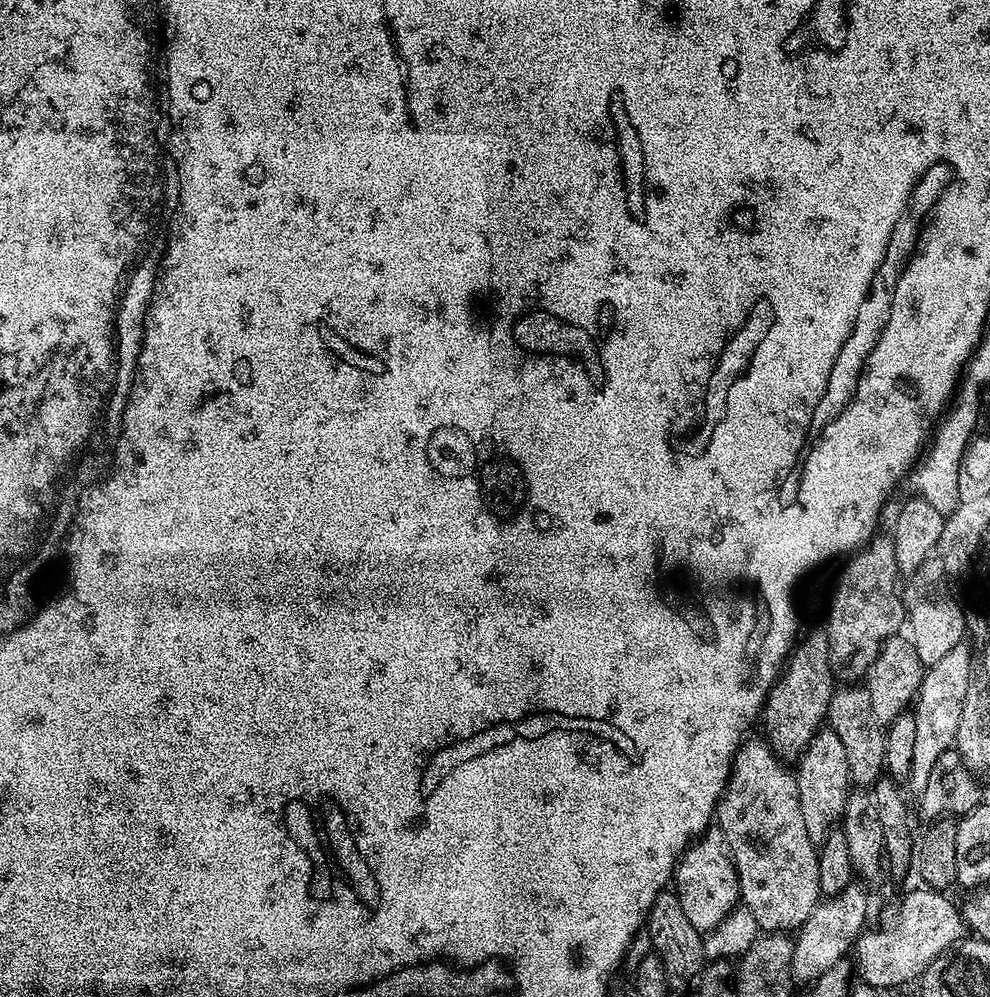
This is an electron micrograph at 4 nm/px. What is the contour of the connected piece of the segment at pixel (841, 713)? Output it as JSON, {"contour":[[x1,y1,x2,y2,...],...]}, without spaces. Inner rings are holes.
{"contour":[[840,686,835,689,829,704,827,723,838,734,842,746,846,746,846,762,850,766,851,781,858,786,872,786,886,772,886,728,874,714,874,705,870,702,867,687,844,687,848,688]]}

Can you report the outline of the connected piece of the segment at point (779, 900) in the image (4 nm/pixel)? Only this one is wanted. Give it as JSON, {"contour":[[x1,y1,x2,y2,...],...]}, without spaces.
{"contour":[[745,739,736,751,736,761,732,763,732,773,716,806,714,820,728,835,736,873,740,878,743,907,749,908,754,918,758,918,765,933,787,933,802,927,822,899,818,886,818,848,810,838,806,821,802,818,800,791,793,769,776,754,767,739,752,739]]}

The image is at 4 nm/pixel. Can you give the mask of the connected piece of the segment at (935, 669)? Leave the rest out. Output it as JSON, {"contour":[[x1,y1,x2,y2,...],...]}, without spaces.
{"contour":[[966,640,956,644,936,664,927,667,924,673,914,704,913,716,917,727,917,737,914,738,914,755,911,762,911,774,908,777,908,783,915,788,915,791,921,792,925,788,930,776,939,767,940,758,949,753,950,747,956,741,961,710,958,708,954,712,954,706,960,706,956,702,963,701,956,700,956,694,968,690,968,680,974,676,972,650,969,645,971,646,971,643]]}

